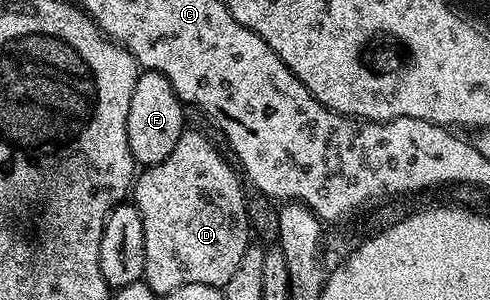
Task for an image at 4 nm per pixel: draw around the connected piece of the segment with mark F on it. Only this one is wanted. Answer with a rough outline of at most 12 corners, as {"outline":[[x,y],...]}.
{"outline":[[138,73],[127,140],[138,167],[159,165],[186,133],[173,85]]}

